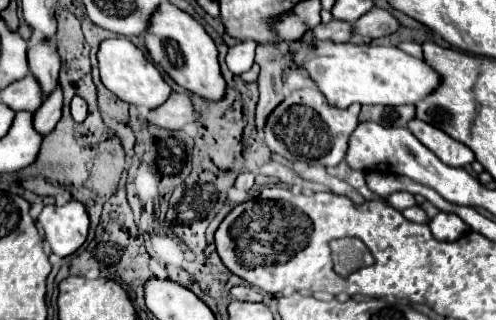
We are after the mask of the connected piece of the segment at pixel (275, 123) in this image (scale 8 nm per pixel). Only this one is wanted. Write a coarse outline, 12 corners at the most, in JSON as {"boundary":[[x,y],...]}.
{"boundary":[[313,88],[291,92],[263,126],[289,162],[337,166],[359,104],[333,108]]}

